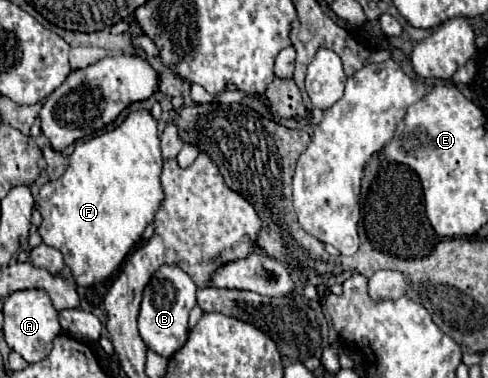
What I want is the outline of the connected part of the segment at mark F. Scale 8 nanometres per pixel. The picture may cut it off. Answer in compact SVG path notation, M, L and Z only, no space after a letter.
M141 110L131 114L119 128L77 144L69 156L69 168L65 174L57 180L47 182L39 190L37 204L43 216L39 236L43 244L53 246L63 254L65 266L71 270L71 276L79 286L91 288L93 284L109 280L121 269L128 254L142 242L143 230L153 222L165 198L161 190L161 170L163 158L159 150L157 120L153 120L149 112Z

